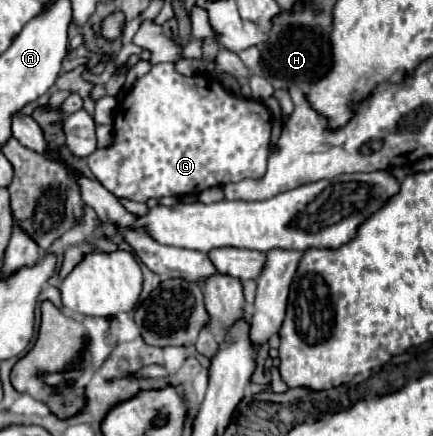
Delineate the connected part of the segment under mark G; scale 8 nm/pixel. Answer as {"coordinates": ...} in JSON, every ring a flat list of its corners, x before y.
{"coordinates":[[156,64,152,66,152,70,142,76,134,88,126,94,126,98,122,98,114,110,114,142,106,148,96,150,94,154,90,154,86,158,90,172,94,174,94,178,106,188,110,190,116,198,126,198,132,202,148,202,150,198,164,198,164,196,188,196,188,194,200,194,212,186,224,186,226,182,240,182,242,178,260,178,266,172,266,160,270,154,270,114,266,110,266,106,262,102,256,100,246,100,246,98,238,98,234,94,230,94,214,76,210,74,194,74,194,76,182,76,174,70,174,64]]}

